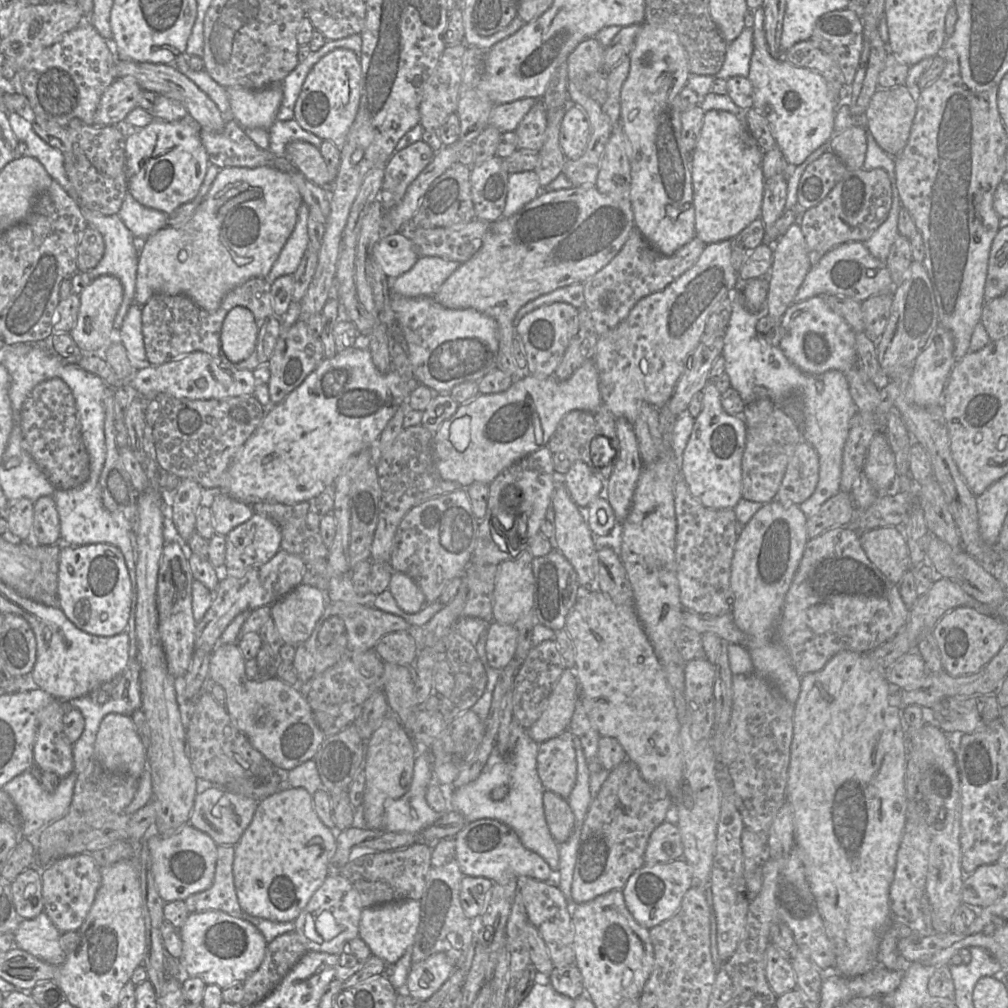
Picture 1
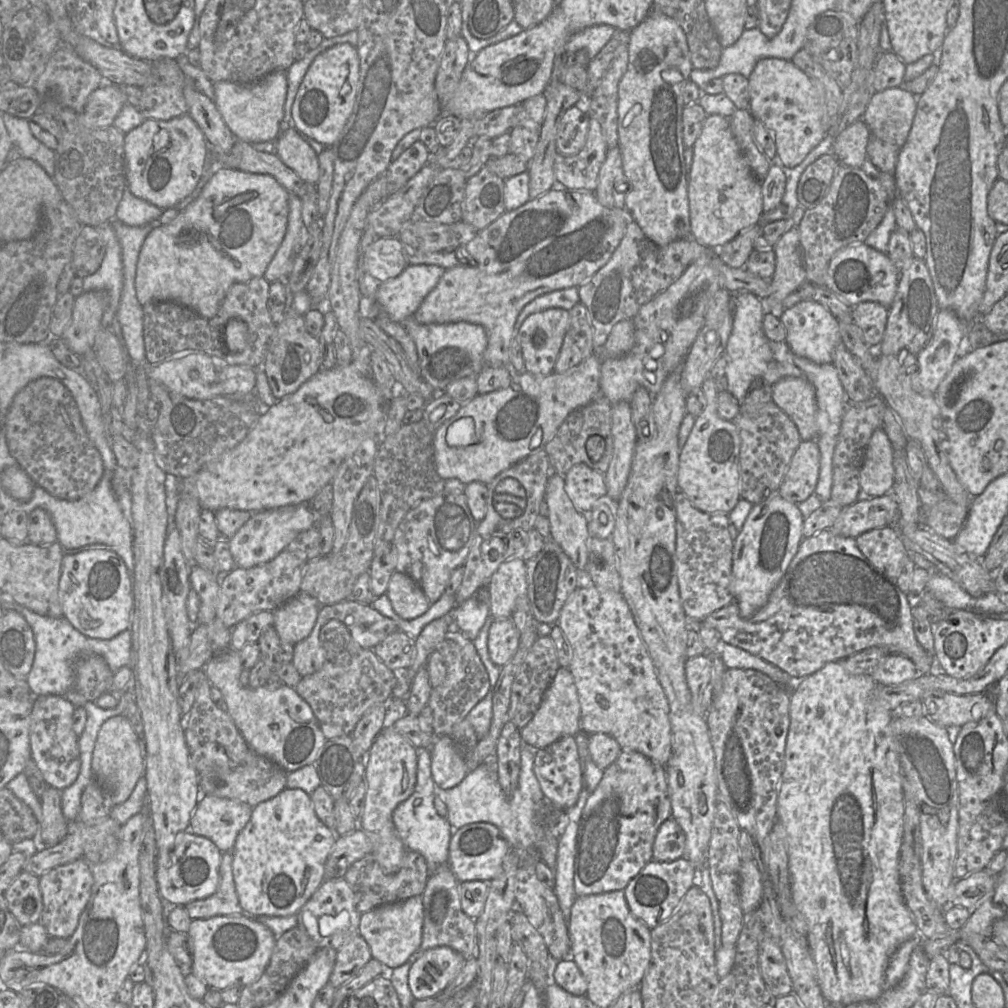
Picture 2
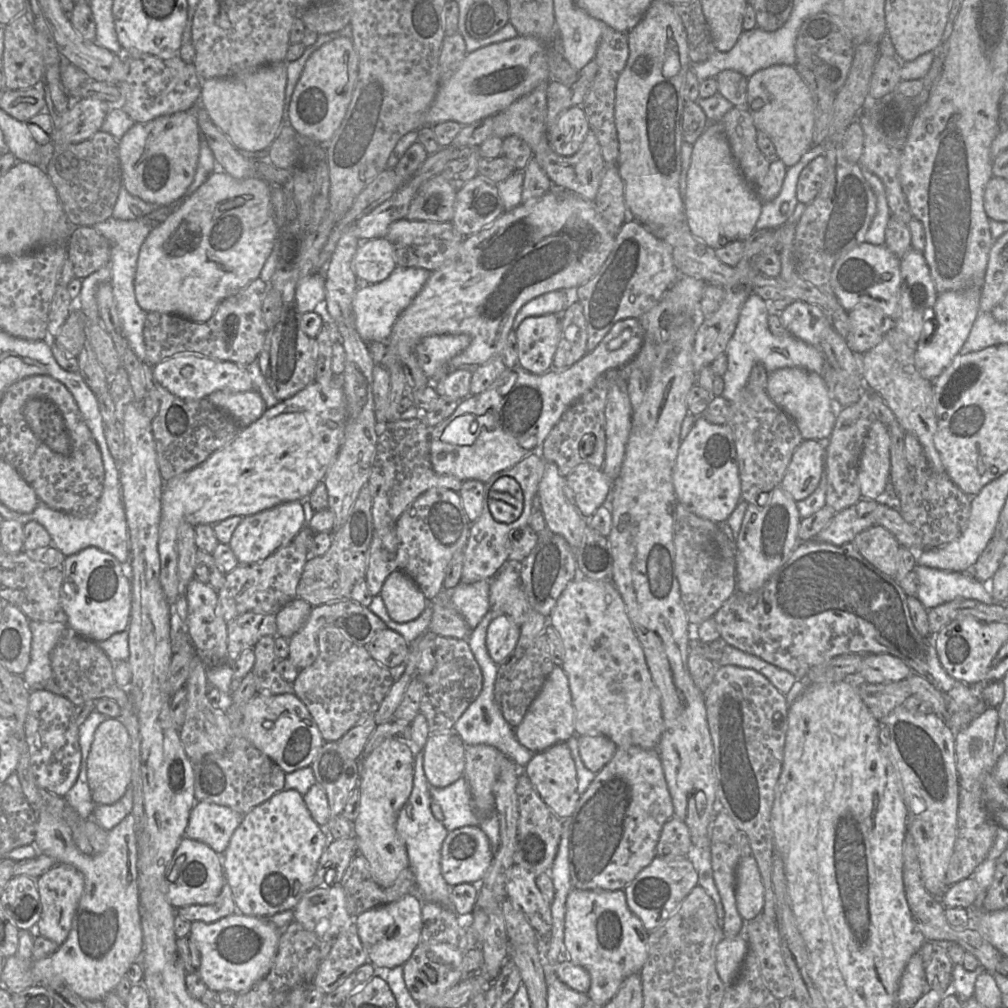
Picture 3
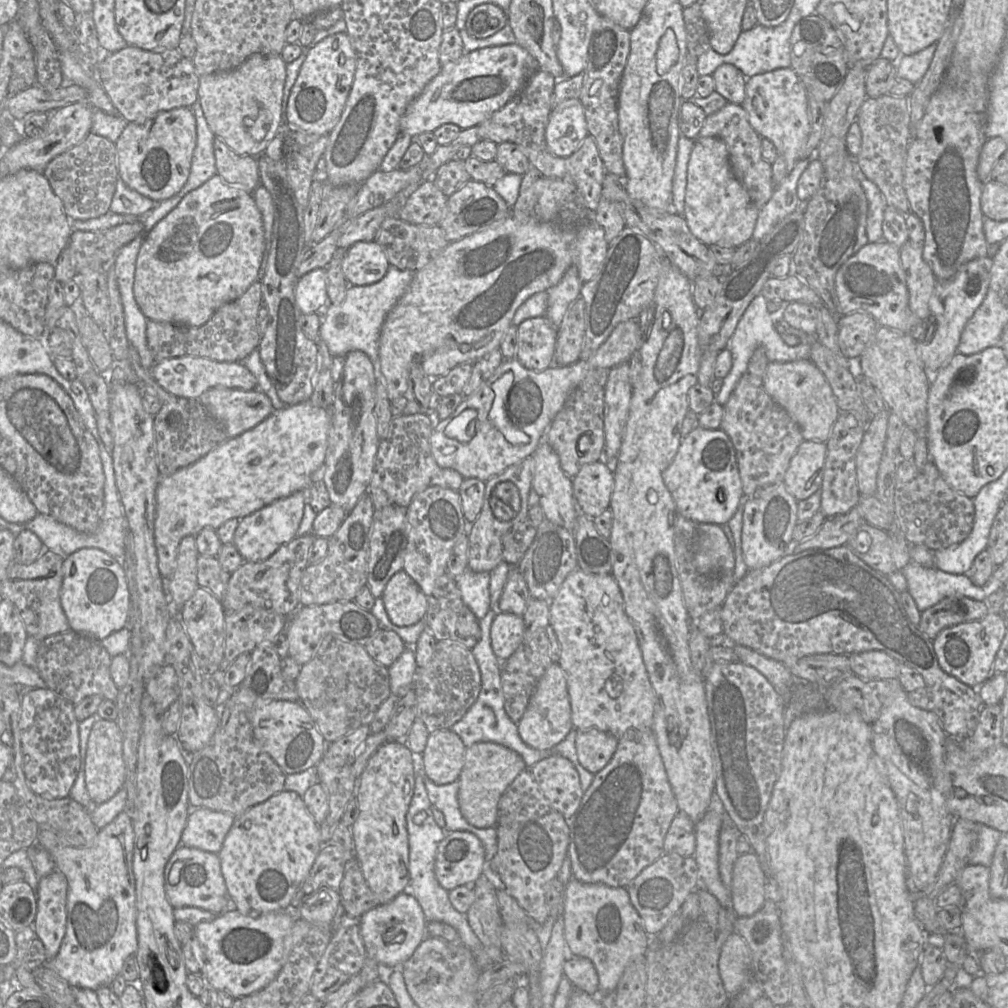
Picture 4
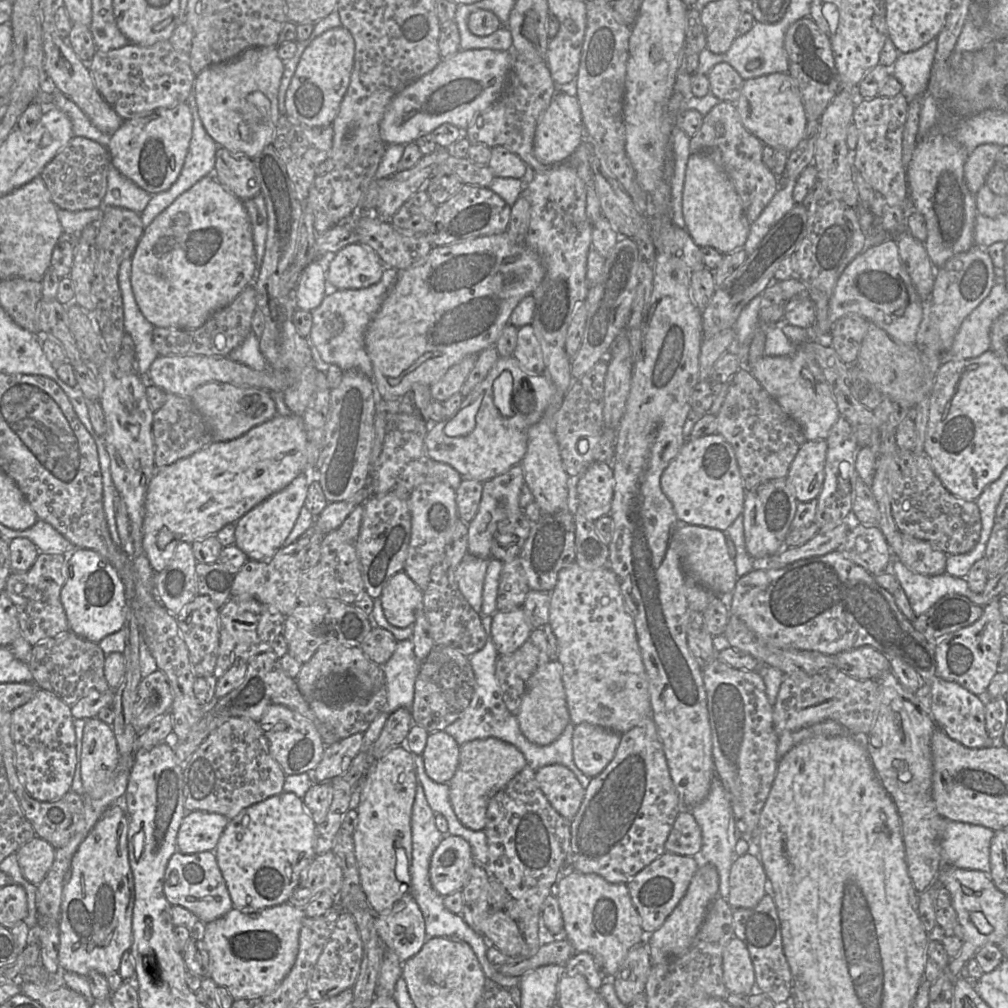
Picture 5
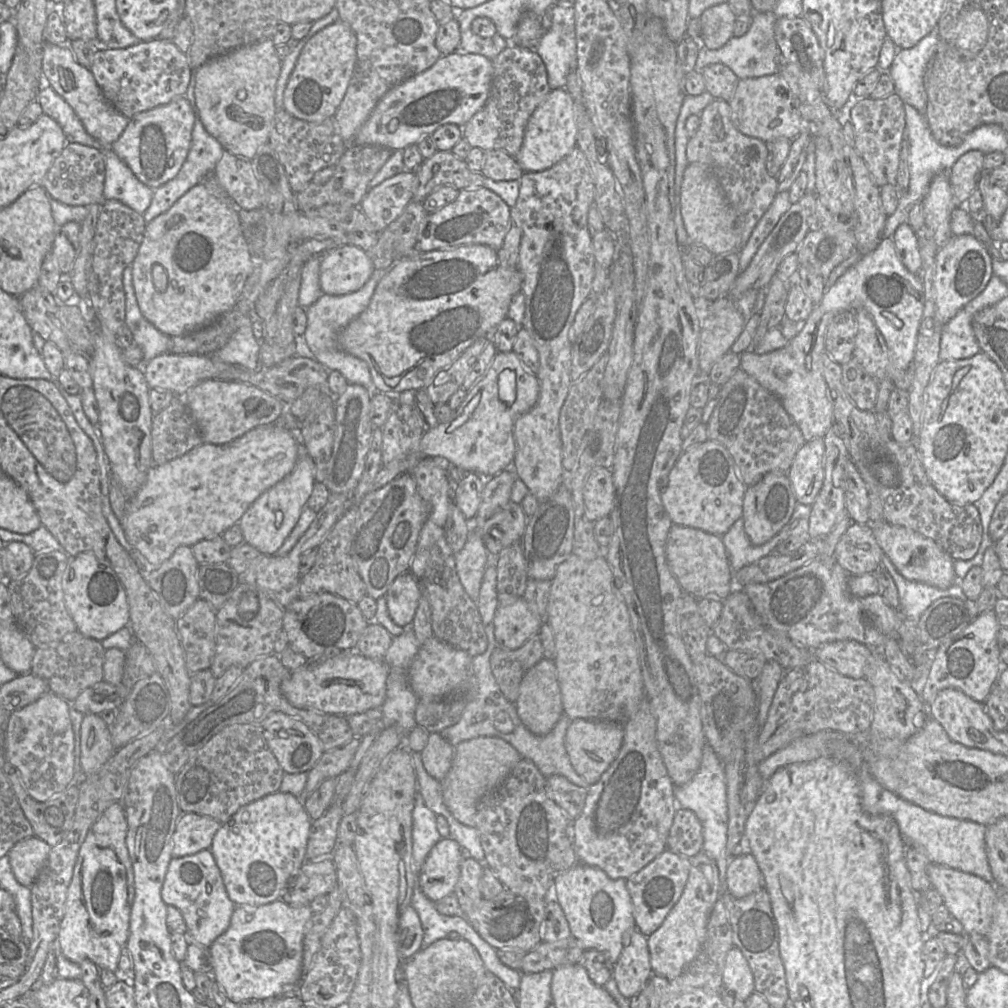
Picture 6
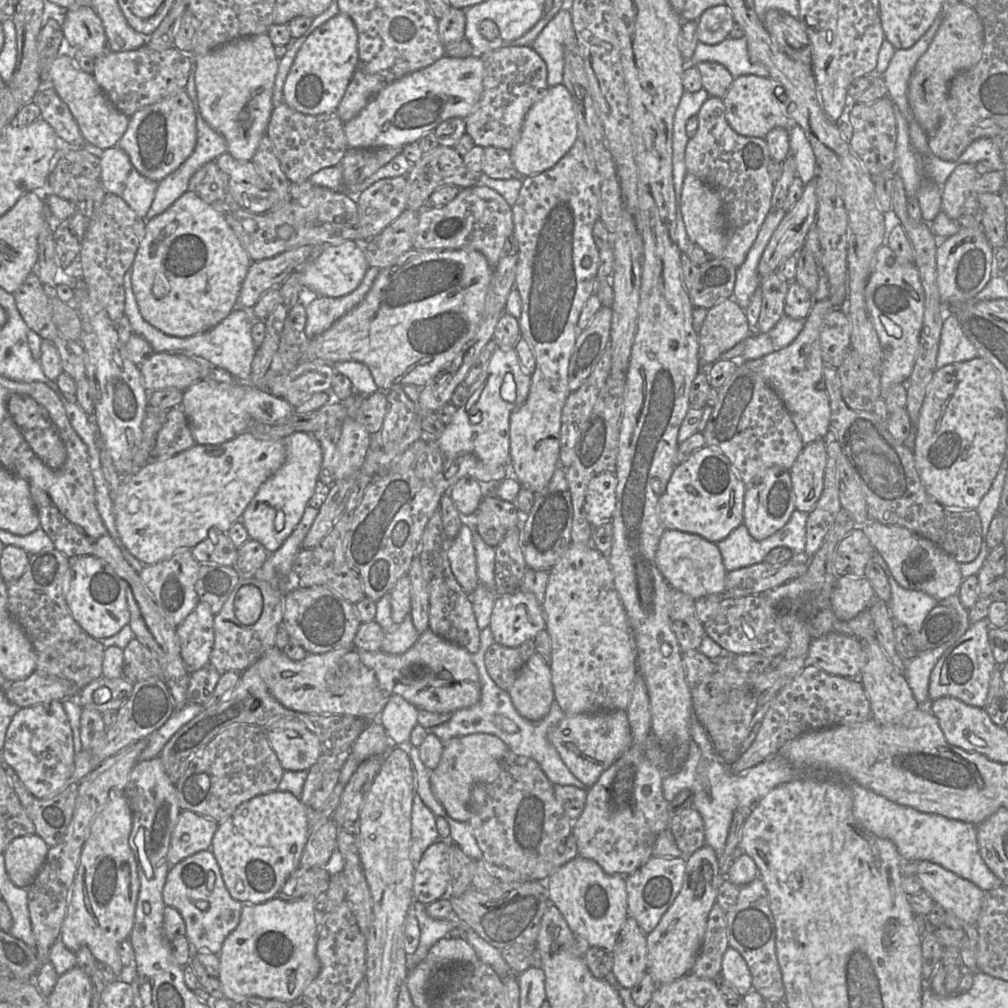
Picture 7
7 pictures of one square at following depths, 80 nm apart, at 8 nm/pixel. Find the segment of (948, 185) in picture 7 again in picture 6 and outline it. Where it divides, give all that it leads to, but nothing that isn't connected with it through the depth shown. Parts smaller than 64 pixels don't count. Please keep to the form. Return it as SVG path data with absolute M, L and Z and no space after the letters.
M979 150L968 151L956 161L949 170L949 182L957 207L964 207L985 171L983 161L985 154Z

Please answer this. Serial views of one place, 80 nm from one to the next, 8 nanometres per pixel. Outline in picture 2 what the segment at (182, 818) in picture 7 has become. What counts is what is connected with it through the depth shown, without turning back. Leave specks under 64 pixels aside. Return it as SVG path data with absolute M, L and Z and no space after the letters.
M207 795L192 813L189 830L211 840L223 852L231 852L253 807L238 800Z

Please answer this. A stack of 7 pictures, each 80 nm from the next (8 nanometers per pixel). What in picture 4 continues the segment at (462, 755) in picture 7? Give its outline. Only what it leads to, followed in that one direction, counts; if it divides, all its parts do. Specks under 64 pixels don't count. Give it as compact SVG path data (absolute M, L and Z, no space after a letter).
M479 742L465 751L465 762L459 781L458 802L462 816L480 829L497 826L499 801L515 778L528 769L515 751L493 742Z

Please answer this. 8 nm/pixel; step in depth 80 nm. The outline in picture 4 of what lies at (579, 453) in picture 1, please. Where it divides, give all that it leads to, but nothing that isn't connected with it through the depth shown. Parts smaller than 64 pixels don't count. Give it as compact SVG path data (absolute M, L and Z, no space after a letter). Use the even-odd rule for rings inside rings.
M606 368L591 371L568 396L544 435L544 441L557 453L562 470L570 478L576 476L585 464L604 458L604 395L609 371ZM582 435L591 439L591 447L585 455L580 455L577 449Z

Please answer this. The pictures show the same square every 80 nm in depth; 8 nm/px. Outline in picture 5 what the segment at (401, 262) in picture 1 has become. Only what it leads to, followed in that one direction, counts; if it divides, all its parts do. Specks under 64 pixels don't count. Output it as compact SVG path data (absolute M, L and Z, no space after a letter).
M358 242L336 252L325 266L331 290L367 288L381 279L385 267L372 248Z

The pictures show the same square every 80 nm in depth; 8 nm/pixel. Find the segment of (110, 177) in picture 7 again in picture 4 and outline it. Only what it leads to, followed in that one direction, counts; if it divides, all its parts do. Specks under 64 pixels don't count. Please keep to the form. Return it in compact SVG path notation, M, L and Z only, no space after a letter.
M119 178L116 185L116 192L110 206L110 212L143 217L146 213L153 210L156 204L152 199L129 188Z

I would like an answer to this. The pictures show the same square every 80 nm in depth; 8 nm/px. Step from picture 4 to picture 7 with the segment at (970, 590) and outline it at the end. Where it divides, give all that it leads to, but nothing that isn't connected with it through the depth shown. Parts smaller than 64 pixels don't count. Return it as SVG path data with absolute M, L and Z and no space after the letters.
M877 551L874 554L874 560L883 568L891 587L888 607L894 622L896 625L906 626L913 633L919 633L925 618L939 601L927 593L900 586Z

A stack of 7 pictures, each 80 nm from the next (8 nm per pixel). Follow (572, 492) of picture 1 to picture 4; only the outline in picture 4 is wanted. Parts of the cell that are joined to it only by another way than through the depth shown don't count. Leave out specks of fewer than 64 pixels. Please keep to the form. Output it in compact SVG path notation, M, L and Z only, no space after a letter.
M605 460L585 464L572 478L572 488L580 513L593 519L609 509L614 475Z

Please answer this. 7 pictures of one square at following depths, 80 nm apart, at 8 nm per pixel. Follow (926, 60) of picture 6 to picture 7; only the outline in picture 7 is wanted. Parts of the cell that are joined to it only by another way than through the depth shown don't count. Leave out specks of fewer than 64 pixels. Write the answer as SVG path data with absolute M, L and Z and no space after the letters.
M941 21L933 22L927 32L908 49L896 49L886 71L881 75L887 87L887 96L899 108L906 119L908 111L912 111L907 98L908 84L915 66L927 51Z

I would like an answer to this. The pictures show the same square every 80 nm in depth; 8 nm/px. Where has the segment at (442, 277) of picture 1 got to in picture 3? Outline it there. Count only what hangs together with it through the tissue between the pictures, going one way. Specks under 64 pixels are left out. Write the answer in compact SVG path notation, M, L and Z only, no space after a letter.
M396 266L391 274L379 283L361 285L359 281L353 298L353 309L356 329L361 339L367 344L386 343L396 320L421 291L430 274L431 271L424 268Z

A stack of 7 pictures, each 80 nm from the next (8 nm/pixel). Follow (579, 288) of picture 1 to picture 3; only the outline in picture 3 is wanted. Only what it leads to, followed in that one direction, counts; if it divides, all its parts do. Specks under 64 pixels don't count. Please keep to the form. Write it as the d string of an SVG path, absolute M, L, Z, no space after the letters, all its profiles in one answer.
M555 290L530 300L518 311L512 329L516 332L521 322L527 317L561 315L570 304L571 292L573 291Z

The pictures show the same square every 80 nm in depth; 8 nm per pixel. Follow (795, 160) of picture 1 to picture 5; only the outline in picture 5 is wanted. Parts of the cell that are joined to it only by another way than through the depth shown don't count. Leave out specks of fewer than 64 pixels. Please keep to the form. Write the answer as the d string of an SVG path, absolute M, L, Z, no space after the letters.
M773 73L744 80L735 107L742 125L764 145L792 151L801 141L807 117L797 81L788 73Z

